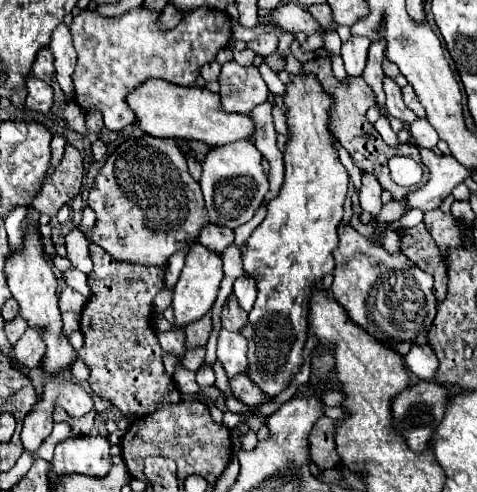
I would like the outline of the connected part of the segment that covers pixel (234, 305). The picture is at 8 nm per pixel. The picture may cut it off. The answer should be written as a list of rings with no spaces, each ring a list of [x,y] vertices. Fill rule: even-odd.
[[[228,296],[228,306],[222,310],[222,328],[230,332],[242,332],[246,320],[248,314],[242,312],[242,308],[238,308],[238,300],[234,296]]]

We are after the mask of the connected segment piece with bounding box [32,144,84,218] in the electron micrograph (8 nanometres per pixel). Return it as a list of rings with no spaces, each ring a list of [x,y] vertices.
[[[66,144],[60,166],[42,184],[42,190],[34,198],[32,208],[50,218],[56,216],[64,204],[68,204],[74,196],[80,194],[82,178],[82,154],[72,144]]]

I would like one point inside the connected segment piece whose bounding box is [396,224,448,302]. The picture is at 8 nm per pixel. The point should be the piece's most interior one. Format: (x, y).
(417, 244)

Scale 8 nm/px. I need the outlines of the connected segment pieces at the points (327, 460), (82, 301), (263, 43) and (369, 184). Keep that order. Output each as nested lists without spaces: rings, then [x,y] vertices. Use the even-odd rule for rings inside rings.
[[[322,416],[316,420],[308,442],[310,442],[310,456],[312,462],[320,468],[334,468],[338,466],[338,454],[336,454],[336,444],[334,444],[334,420],[328,416]]]
[[[64,286],[62,288],[62,292],[60,292],[60,310],[62,312],[72,310],[72,312],[78,312],[80,314],[84,310],[84,306],[86,306],[86,298],[80,292],[76,292],[70,286]]]
[[[260,34],[256,40],[252,40],[252,42],[248,44],[248,48],[252,48],[258,56],[266,58],[266,56],[270,56],[270,54],[276,52],[276,48],[278,48],[278,38],[276,38],[276,34]]]
[[[364,172],[362,174],[362,186],[360,186],[360,206],[362,210],[378,216],[382,202],[380,202],[380,194],[382,194],[382,186],[376,180],[374,174]]]

